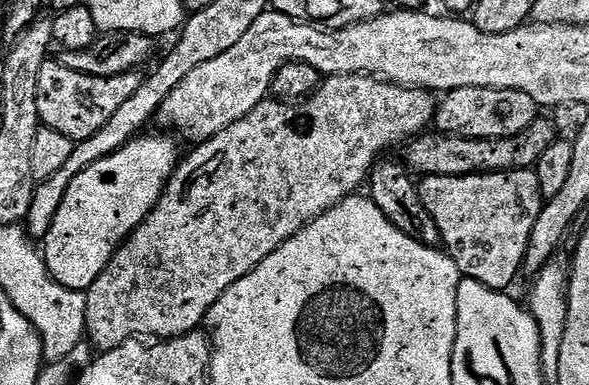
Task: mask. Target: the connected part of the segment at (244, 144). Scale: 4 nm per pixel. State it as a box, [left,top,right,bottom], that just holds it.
[85,74,437,350]

